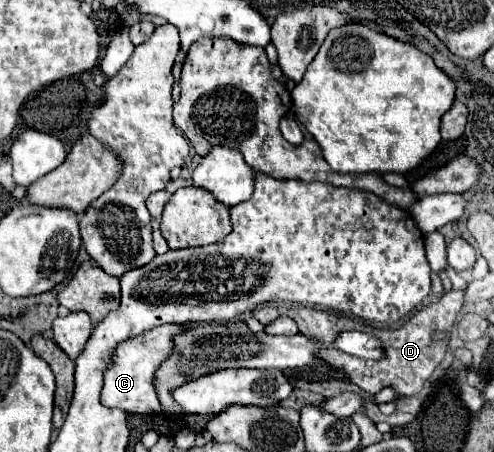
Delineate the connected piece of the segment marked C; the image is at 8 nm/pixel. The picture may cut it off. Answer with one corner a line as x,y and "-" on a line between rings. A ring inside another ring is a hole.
162,325
162,327
154,327
152,331
144,331
136,337
130,337
126,341
120,341
114,347
110,367
104,371
104,387
100,393
102,405
116,407
126,413
140,413
140,415
158,413
160,403
154,401
152,377
154,377
154,371
158,369
158,365
174,351
172,337
182,329
184,327
180,327
180,325

